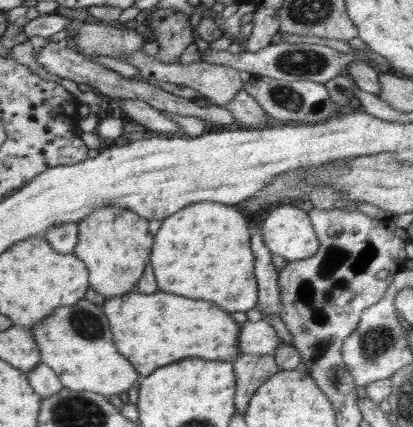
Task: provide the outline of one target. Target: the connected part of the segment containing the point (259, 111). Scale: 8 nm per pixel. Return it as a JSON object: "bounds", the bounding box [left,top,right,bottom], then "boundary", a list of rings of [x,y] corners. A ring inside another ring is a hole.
{"bounds":[224,88,278,128],"boundary":[[[243,88],[239,89],[234,96],[234,100],[224,107],[234,115],[244,128],[273,128],[273,124],[278,124],[268,116],[265,110],[259,106],[259,103],[250,94],[247,94]]]}

